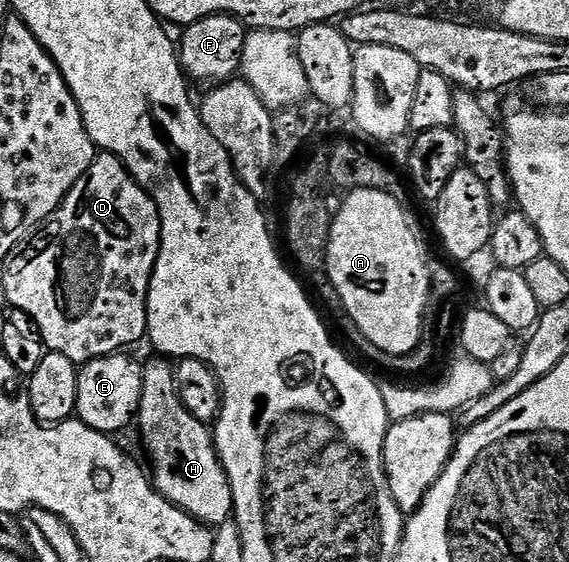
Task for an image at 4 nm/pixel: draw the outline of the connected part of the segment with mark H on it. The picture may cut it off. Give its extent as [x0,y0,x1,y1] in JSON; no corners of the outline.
[136,360,234,528]

